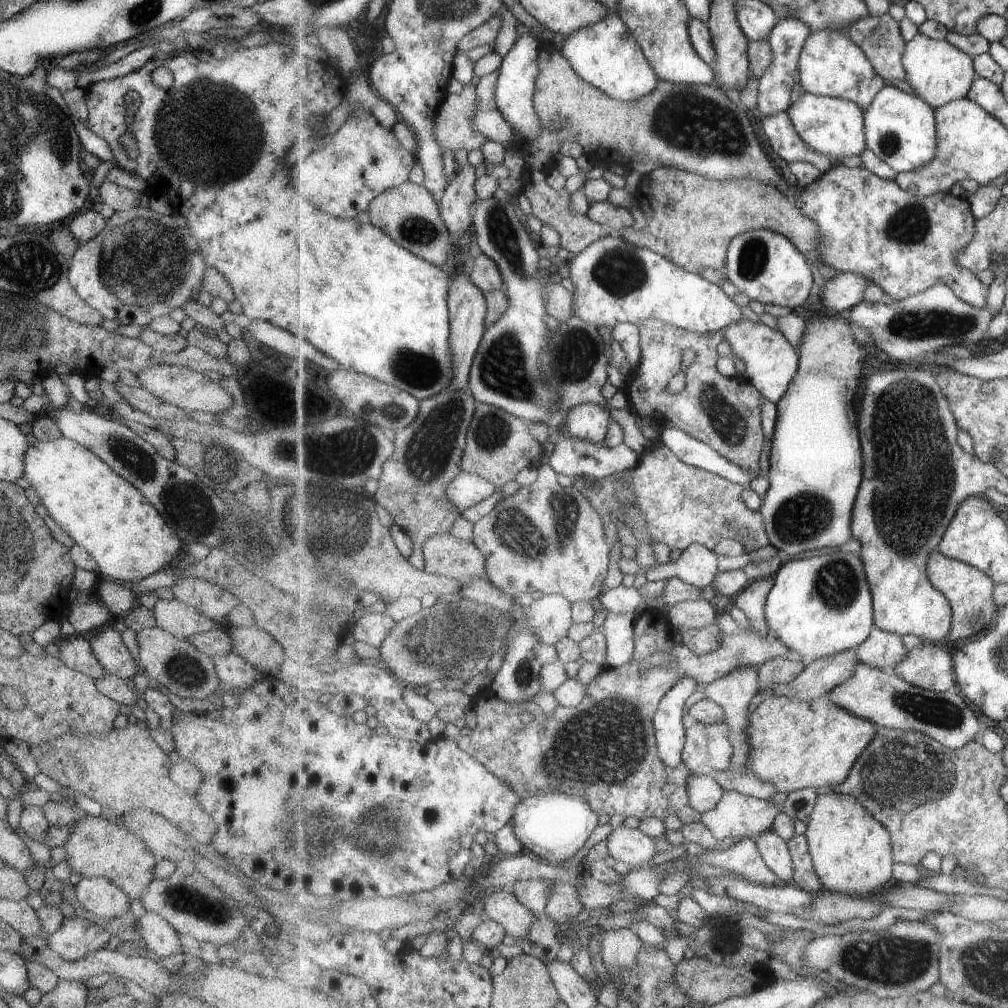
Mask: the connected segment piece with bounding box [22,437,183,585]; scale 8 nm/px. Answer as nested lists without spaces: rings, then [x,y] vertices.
[[[59,437],[47,441],[35,441],[28,446],[23,457],[22,476],[39,497],[47,514],[60,526],[75,545],[85,549],[96,562],[98,572],[124,585],[151,573],[172,566],[179,558],[179,547],[183,548],[178,536],[165,524],[152,504],[130,482],[124,481],[109,466],[99,460],[84,446]]]

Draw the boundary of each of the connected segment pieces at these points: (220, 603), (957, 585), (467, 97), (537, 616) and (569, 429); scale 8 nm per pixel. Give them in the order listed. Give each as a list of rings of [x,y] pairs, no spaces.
[[[179,577],[170,588],[175,599],[192,606],[216,625],[239,603],[237,597],[222,586],[195,577]]]
[[[933,551],[928,560],[928,573],[935,588],[938,588],[949,599],[954,610],[954,621],[948,634],[948,640],[959,640],[959,638],[978,637],[988,630],[993,624],[991,620],[997,612],[994,599],[994,590],[997,586],[994,579],[986,572],[966,562],[949,558],[941,551]]]
[[[469,84],[462,86],[460,94],[447,94],[438,110],[434,132],[438,141],[446,150],[465,149],[468,153],[481,148],[487,142],[479,131],[474,129],[474,114],[478,108],[476,87]]]
[[[543,595],[525,608],[539,642],[556,645],[571,630],[573,603],[561,595]]]
[[[624,388],[608,400],[608,405],[597,403],[581,403],[570,409],[566,424],[562,426],[561,433],[578,439],[601,445],[609,432],[612,421],[612,412],[631,406],[630,398]]]

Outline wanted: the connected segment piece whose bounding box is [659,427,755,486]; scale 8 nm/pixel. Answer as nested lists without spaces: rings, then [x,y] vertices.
[[[678,428],[665,429],[659,438],[661,443],[671,448],[688,465],[708,470],[713,474],[724,476],[727,480],[746,486],[749,486],[754,477],[754,472],[749,472],[743,467],[733,464],[706,442],[700,441]]]

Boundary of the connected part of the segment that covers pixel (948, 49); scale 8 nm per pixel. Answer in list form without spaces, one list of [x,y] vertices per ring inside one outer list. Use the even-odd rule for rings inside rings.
[[[917,33],[917,36],[906,44],[902,61],[906,68],[906,80],[916,91],[915,94],[936,110],[952,100],[967,97],[978,76],[970,54],[963,52],[946,38],[935,40],[921,33]]]

